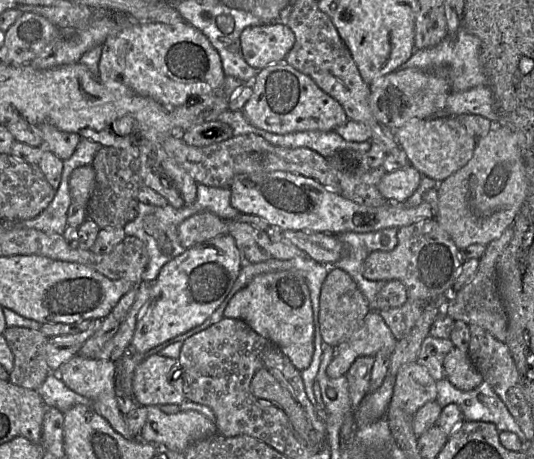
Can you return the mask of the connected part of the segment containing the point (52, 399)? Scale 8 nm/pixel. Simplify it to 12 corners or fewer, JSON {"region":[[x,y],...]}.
{"region":[[49,373],[37,389],[47,407],[63,413],[92,401]]}

